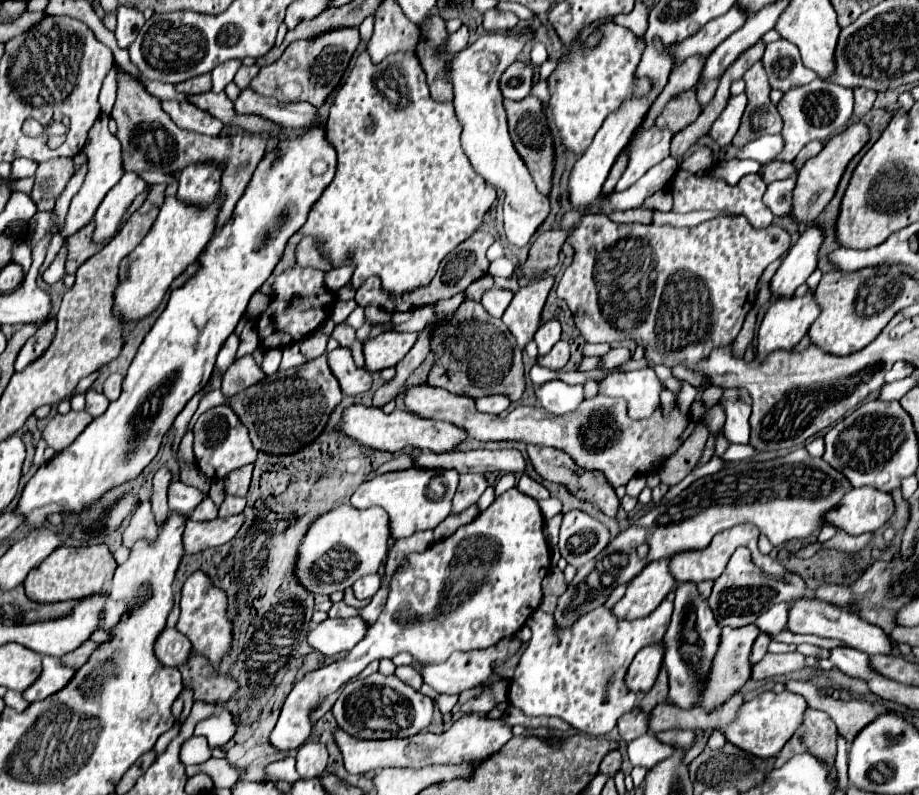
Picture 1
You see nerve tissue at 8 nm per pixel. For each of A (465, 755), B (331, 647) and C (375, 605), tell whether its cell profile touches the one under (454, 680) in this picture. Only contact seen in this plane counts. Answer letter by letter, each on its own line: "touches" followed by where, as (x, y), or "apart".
A: apart
B: apart
C: apart

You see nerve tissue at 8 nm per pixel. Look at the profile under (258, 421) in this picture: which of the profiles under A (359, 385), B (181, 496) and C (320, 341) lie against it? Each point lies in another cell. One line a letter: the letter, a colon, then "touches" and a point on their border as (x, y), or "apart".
A: touches (334, 375)
B: apart
C: touches (317, 357)

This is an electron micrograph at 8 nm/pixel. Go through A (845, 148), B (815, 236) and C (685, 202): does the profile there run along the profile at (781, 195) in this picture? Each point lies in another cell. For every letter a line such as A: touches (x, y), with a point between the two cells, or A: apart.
A: touches (792, 196)
B: apart
C: touches (767, 208)

